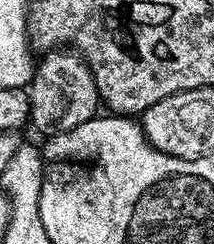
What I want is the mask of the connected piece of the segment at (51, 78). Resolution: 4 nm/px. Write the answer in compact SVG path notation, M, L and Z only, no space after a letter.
M62 47L44 54L36 62L33 79L27 88L32 128L37 128L45 137L61 137L80 125L88 126L98 116L99 98L93 72L87 67L84 57L76 51Z

